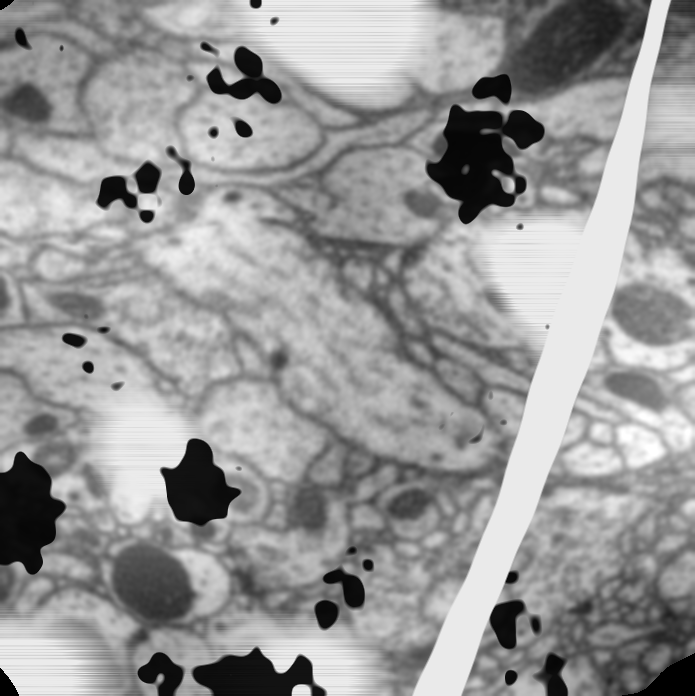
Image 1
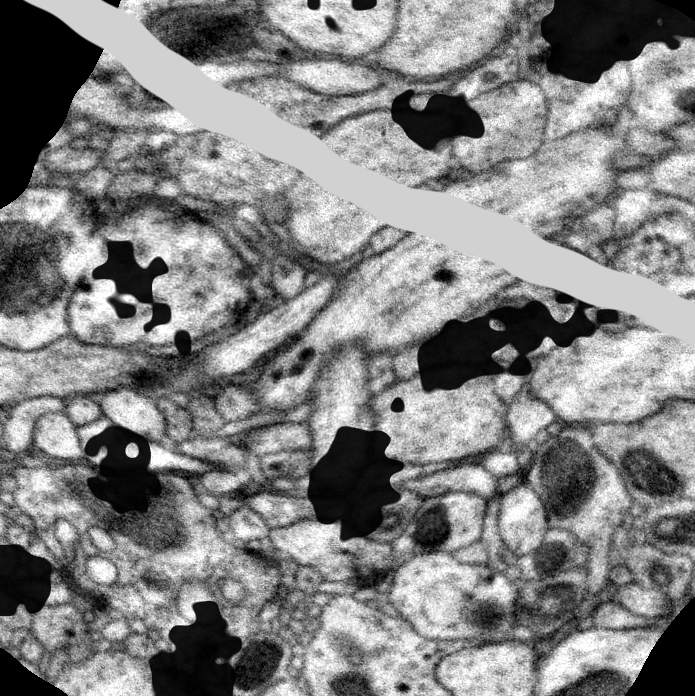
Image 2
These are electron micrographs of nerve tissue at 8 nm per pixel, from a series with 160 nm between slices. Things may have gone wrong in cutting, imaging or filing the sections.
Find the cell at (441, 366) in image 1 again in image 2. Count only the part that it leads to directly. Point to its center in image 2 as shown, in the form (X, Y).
(179, 429)

